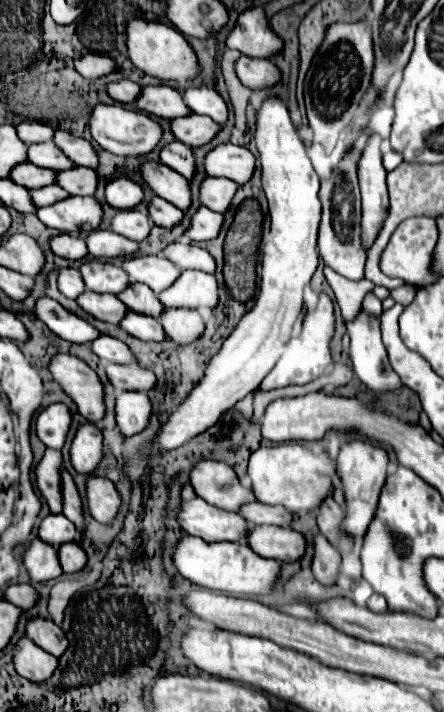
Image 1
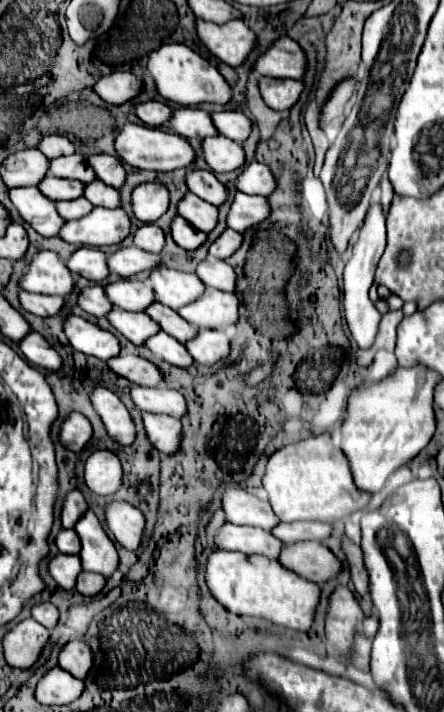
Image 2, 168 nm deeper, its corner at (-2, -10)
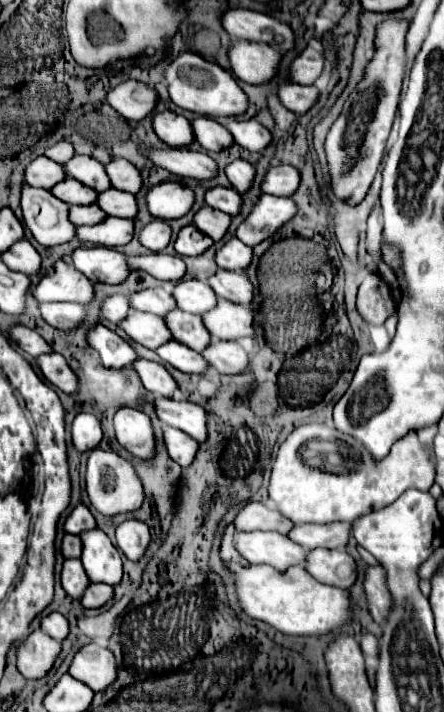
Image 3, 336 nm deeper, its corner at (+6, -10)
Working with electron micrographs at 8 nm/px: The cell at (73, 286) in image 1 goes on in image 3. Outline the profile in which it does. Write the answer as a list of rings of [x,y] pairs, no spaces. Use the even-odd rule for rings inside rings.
[[[109,295],[101,301],[101,317],[107,319],[109,323],[119,323],[121,319],[125,319],[129,311],[129,303],[125,303],[123,295]]]

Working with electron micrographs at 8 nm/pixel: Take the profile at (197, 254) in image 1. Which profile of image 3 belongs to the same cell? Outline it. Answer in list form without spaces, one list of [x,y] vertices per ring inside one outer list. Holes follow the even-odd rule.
[[[217,269],[213,277],[209,277],[209,287],[217,293],[217,297],[235,301],[235,303],[249,303],[253,295],[253,285],[245,273]]]

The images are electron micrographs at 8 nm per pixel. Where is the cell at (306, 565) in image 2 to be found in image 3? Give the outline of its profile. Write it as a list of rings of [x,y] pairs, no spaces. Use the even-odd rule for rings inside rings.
[[[313,549],[305,557],[305,571],[319,583],[347,589],[357,579],[355,561],[339,549]]]

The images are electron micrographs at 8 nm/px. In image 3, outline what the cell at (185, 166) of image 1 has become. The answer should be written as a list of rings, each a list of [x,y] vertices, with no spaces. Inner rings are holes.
[[[213,187],[205,191],[205,203],[229,215],[237,215],[241,209],[241,197],[233,187]]]

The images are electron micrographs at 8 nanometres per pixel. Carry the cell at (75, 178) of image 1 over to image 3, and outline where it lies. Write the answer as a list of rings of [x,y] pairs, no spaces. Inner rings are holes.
[[[107,189],[107,191],[99,193],[95,203],[97,203],[107,215],[113,215],[113,217],[133,219],[133,217],[137,215],[135,197],[133,197],[131,193],[119,191],[119,189]]]

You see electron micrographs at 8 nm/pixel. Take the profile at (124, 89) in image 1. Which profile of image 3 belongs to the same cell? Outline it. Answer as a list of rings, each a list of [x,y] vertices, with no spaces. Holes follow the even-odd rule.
[[[171,111],[153,113],[153,131],[169,147],[175,147],[175,145],[185,147],[193,141],[193,131],[189,127],[189,121],[177,113],[171,113]]]

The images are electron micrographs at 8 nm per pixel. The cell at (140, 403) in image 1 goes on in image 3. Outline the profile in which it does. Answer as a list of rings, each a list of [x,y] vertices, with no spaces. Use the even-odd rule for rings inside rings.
[[[163,425],[163,441],[169,457],[175,463],[179,463],[181,467],[187,467],[189,461],[193,461],[193,455],[197,453],[197,441],[187,433],[177,431],[175,427]]]

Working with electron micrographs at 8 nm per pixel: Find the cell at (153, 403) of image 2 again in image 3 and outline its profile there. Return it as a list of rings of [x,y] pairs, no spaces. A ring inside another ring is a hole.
[[[153,397],[153,405],[157,409],[157,417],[187,435],[191,435],[195,441],[201,441],[207,437],[205,431],[205,411],[203,407],[191,403],[191,401],[177,401],[169,397]]]

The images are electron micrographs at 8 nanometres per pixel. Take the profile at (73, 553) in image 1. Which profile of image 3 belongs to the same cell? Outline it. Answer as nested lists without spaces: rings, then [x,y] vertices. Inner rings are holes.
[[[89,583],[89,587],[85,589],[85,593],[81,595],[81,605],[87,609],[99,609],[103,607],[113,595],[113,587],[105,585],[105,583]]]

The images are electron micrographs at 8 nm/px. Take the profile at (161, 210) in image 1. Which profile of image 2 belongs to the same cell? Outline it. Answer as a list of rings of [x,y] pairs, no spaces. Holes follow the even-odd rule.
[[[175,217],[171,223],[171,235],[175,239],[175,243],[187,251],[195,251],[197,247],[201,247],[207,239],[207,233],[197,231],[187,219],[183,217]]]

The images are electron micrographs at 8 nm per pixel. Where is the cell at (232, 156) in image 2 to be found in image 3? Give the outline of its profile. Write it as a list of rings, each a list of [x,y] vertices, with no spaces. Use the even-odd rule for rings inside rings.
[[[235,159],[225,167],[225,175],[239,193],[245,193],[253,181],[255,167],[245,159]]]

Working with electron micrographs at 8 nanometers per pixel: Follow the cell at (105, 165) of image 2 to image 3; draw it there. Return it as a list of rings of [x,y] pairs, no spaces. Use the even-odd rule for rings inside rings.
[[[113,159],[105,165],[105,173],[111,181],[111,187],[127,193],[137,193],[141,187],[139,171],[125,159]]]

